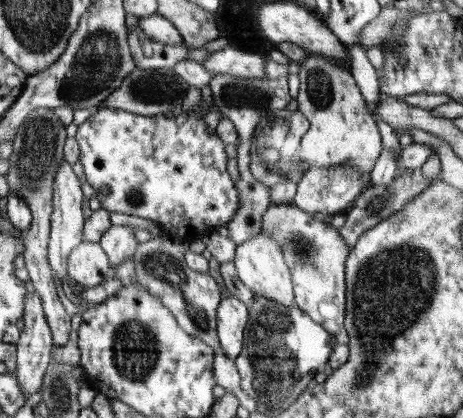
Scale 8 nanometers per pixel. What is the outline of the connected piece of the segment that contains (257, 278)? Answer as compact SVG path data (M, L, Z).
M260 232L259 236L237 246L234 264L240 280L254 292L254 295L262 296L266 301L272 301L279 307L284 306L288 312L297 315L292 274L285 260L285 254L280 251L275 239L270 239Z

